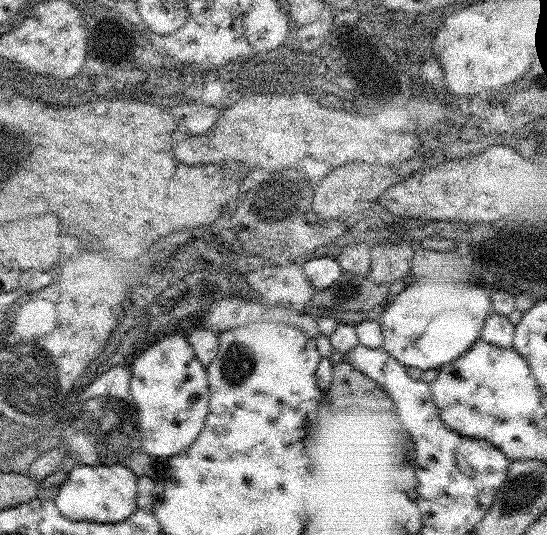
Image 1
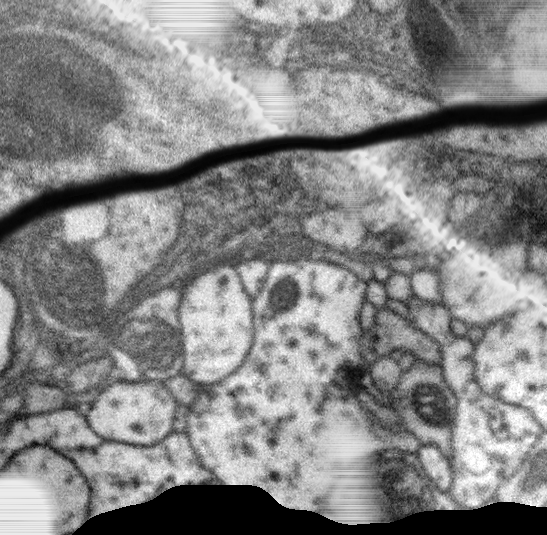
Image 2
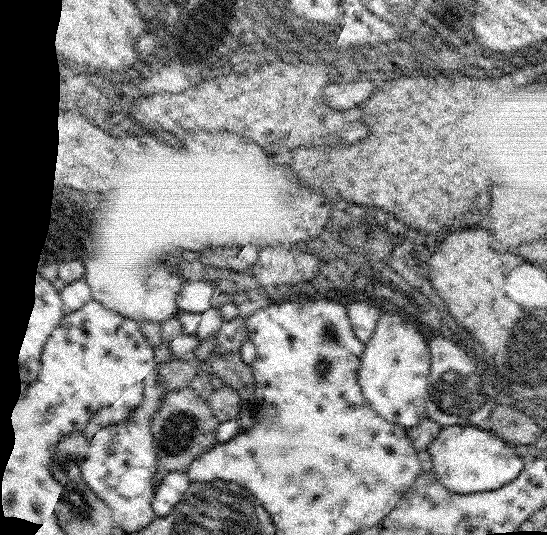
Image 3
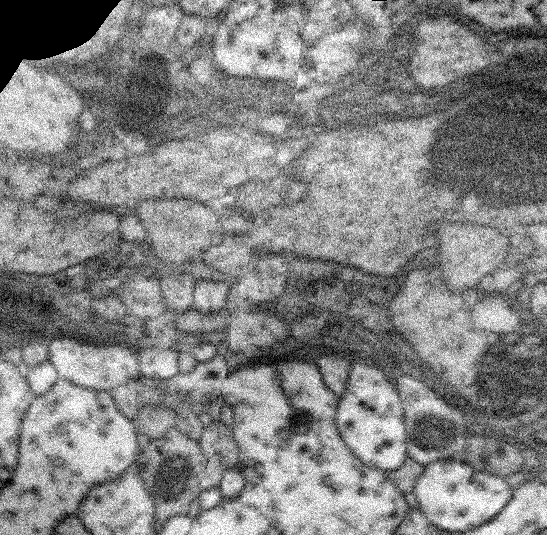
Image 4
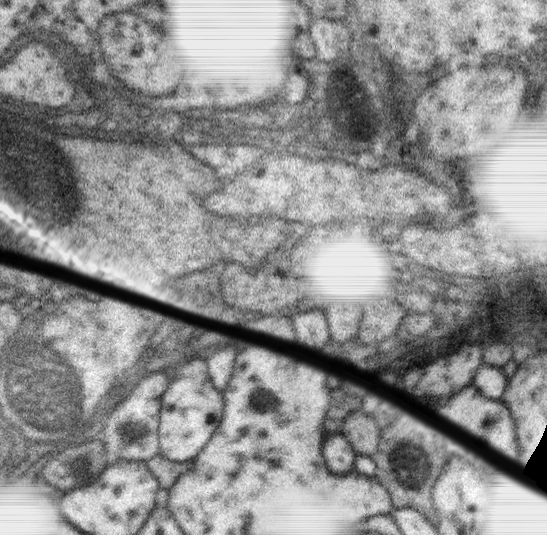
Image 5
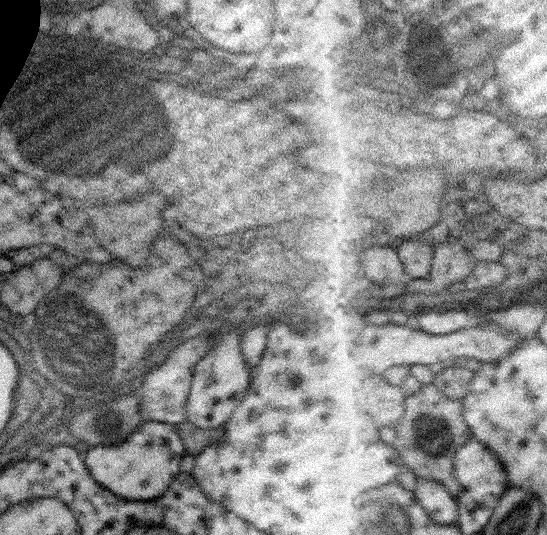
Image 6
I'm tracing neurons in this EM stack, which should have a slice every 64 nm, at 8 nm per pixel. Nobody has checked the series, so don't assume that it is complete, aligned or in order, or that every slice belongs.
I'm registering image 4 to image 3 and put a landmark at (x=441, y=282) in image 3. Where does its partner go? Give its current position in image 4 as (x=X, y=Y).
(x=406, y=323)

